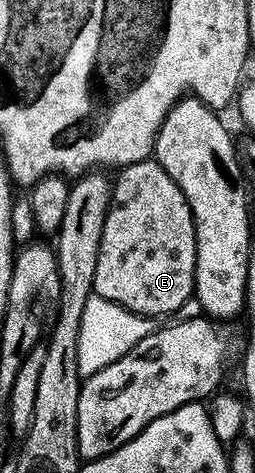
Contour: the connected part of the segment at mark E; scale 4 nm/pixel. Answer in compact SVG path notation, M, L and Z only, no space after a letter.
M155 160L135 162L119 171L112 188L112 206L102 228L102 244L98 264L94 268L95 297L133 310L136 314L157 316L175 315L187 298L193 297L196 285L195 222L190 204L178 184Z

